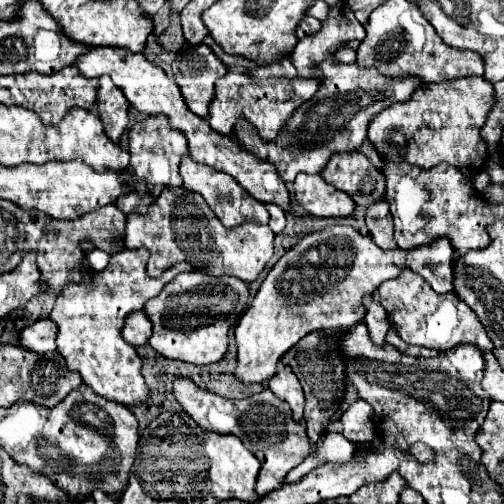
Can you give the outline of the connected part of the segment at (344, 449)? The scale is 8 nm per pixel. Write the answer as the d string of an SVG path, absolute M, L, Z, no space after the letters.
M328 432L324 436L324 440L320 440L320 448L316 448L316 452L312 452L298 468L291 470L284 483L290 484L300 481L308 472L318 468L320 464L346 464L354 456L356 446L368 448L368 444L356 444L356 442L346 440L342 434Z

